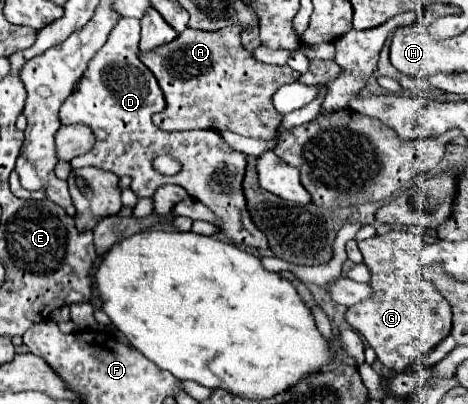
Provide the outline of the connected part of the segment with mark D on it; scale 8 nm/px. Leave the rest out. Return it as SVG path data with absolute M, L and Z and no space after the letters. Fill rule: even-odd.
M120 18L118 24L114 26L114 30L108 36L108 42L102 46L102 50L88 64L88 70L82 76L80 88L74 94L70 94L68 100L62 104L62 108L60 108L60 122L62 124L86 124L86 126L92 128L92 132L96 137L95 146L91 151L71 160L72 169L93 166L100 168L100 170L114 172L116 176L130 176L132 178L130 190L138 198L152 196L156 192L156 188L164 186L164 184L182 186L188 192L188 196L192 196L194 200L200 200L204 206L208 206L222 220L222 232L228 238L232 238L234 244L244 244L244 246L254 246L258 250L266 250L268 240L258 230L258 226L254 226L254 222L250 218L250 212L246 212L246 198L242 194L242 178L244 178L244 170L246 170L246 154L232 150L224 142L220 132L216 132L216 130L166 132L166 130L160 130L160 128L156 128L152 124L152 114L162 112L166 108L166 100L164 100L164 94L162 94L154 74L138 58L138 52L140 52L138 42L140 42L140 20L136 20L136 18ZM160 154L168 154L168 156L180 160L180 164L182 164L180 174L176 174L172 178L164 178L164 176L156 174L152 170L152 158L160 156Z

